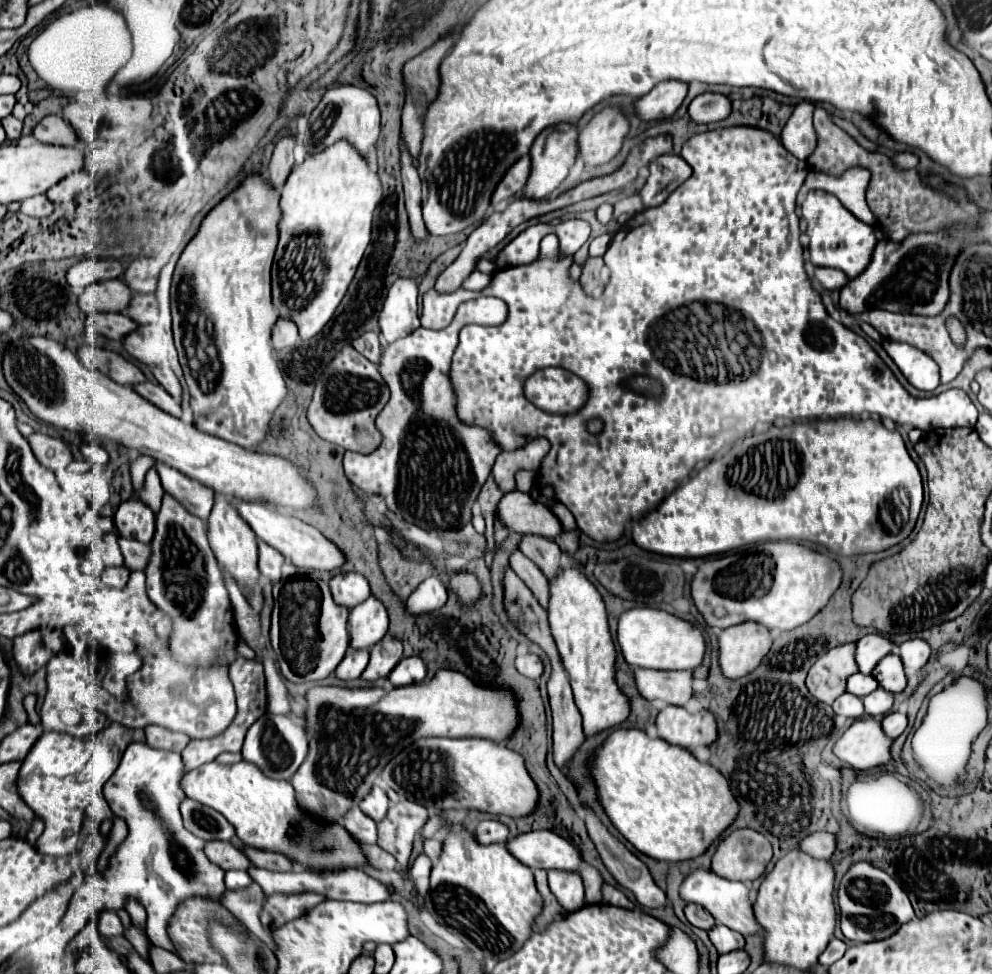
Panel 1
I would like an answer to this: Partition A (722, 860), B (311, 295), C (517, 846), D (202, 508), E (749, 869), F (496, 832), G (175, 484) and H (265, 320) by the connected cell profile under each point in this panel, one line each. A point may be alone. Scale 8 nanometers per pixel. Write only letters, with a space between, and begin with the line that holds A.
A E
B
C
D G
F
H

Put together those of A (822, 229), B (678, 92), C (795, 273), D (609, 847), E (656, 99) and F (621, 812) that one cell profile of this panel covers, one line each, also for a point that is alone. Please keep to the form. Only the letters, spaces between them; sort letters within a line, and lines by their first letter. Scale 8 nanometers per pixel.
A
B E
C
D
F

